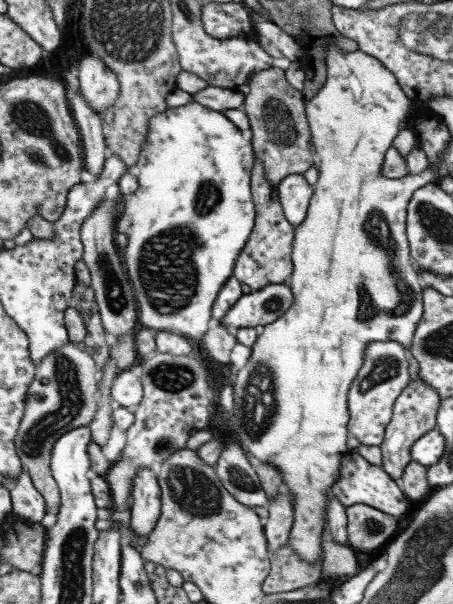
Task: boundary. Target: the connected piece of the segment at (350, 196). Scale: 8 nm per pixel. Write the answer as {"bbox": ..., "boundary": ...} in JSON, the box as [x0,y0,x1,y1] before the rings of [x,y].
{"bbox":[210,47,436,584],"boundary":[[[337,47],[319,49],[325,65],[326,80],[324,80],[322,88],[316,92],[316,95],[312,99],[308,100],[308,102],[303,101],[304,117],[306,117],[306,123],[308,123],[308,129],[310,129],[311,133],[309,144],[315,158],[315,166],[318,168],[318,178],[313,185],[313,192],[309,199],[309,206],[304,215],[304,220],[294,229],[290,254],[293,265],[292,273],[286,281],[292,294],[292,303],[278,319],[263,326],[262,333],[257,335],[256,341],[251,347],[251,353],[246,362],[244,362],[244,367],[239,369],[236,374],[236,380],[233,382],[232,416],[229,416],[222,408],[214,405],[210,421],[214,420],[214,423],[216,423],[215,417],[218,417],[218,427],[226,427],[226,431],[238,439],[240,445],[242,445],[242,448],[245,449],[246,454],[250,458],[262,463],[273,464],[275,469],[281,473],[281,483],[289,491],[291,501],[293,501],[291,503],[293,522],[287,537],[287,544],[302,562],[314,564],[322,556],[322,580],[324,580],[324,583],[342,584],[351,579],[351,577],[354,577],[354,575],[357,575],[357,561],[352,553],[346,552],[346,545],[338,545],[331,540],[331,535],[325,527],[324,515],[326,511],[326,493],[328,493],[331,485],[339,478],[342,454],[349,449],[346,437],[347,421],[349,420],[347,391],[349,390],[350,382],[355,379],[355,375],[358,373],[358,368],[362,367],[365,345],[371,341],[398,342],[404,349],[404,357],[406,357],[408,363],[408,375],[410,375],[408,379],[414,382],[417,377],[418,364],[414,360],[414,356],[411,355],[409,347],[416,324],[422,313],[421,289],[425,287],[425,283],[422,278],[418,277],[417,267],[411,259],[408,240],[405,234],[405,216],[407,212],[406,206],[413,191],[423,185],[435,183],[436,179],[435,165],[432,164],[428,164],[428,167],[424,171],[407,179],[390,180],[380,175],[380,168],[385,152],[392,146],[392,139],[394,139],[396,133],[404,129],[411,103],[406,99],[406,95],[403,95],[402,89],[398,87],[394,76],[375,57],[366,55],[358,49],[350,53],[344,53],[341,49],[337,49]]]}

